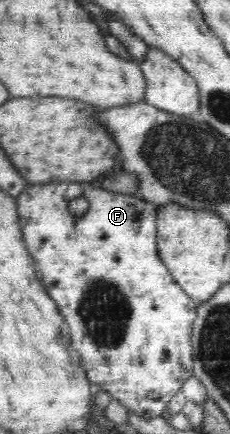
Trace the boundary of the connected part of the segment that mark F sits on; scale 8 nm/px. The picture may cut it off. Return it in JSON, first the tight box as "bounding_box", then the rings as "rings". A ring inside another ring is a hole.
{"bounding_box":[17,182,200,418],"rings":[[[50,182],[50,184],[28,184],[26,190],[18,196],[17,214],[22,228],[23,242],[26,249],[32,256],[36,265],[38,280],[44,285],[47,293],[56,301],[59,313],[69,325],[69,335],[73,348],[80,353],[81,365],[87,372],[88,380],[94,388],[107,391],[111,396],[115,396],[126,408],[132,409],[142,418],[156,418],[161,416],[172,400],[172,397],[182,388],[187,378],[193,374],[193,348],[191,345],[191,335],[193,324],[197,318],[197,305],[200,301],[195,301],[188,296],[187,292],[174,280],[168,267],[164,265],[157,250],[157,208],[152,204],[138,197],[112,193],[107,190],[98,190],[91,184],[80,184],[80,182]],[[75,198],[85,198],[90,204],[90,208],[83,216],[72,216],[68,210],[71,200]]]}

